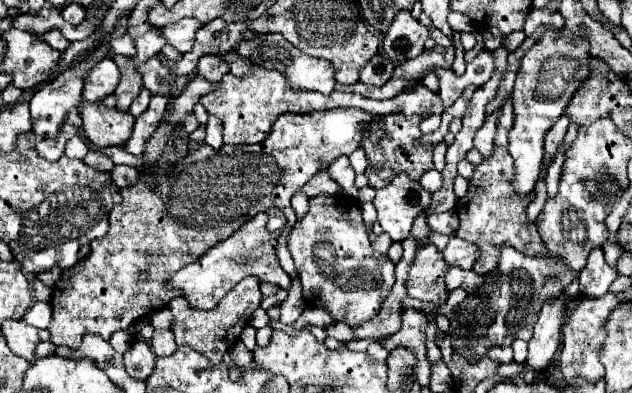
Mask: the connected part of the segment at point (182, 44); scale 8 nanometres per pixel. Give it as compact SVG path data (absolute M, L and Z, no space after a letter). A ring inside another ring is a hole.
M183 18L181 22L175 22L175 24L169 24L165 28L161 28L161 34L163 38L167 40L169 46L177 48L181 54L189 52L191 46L193 46L193 40L195 40L195 32L201 28L203 24L197 22L195 18Z

